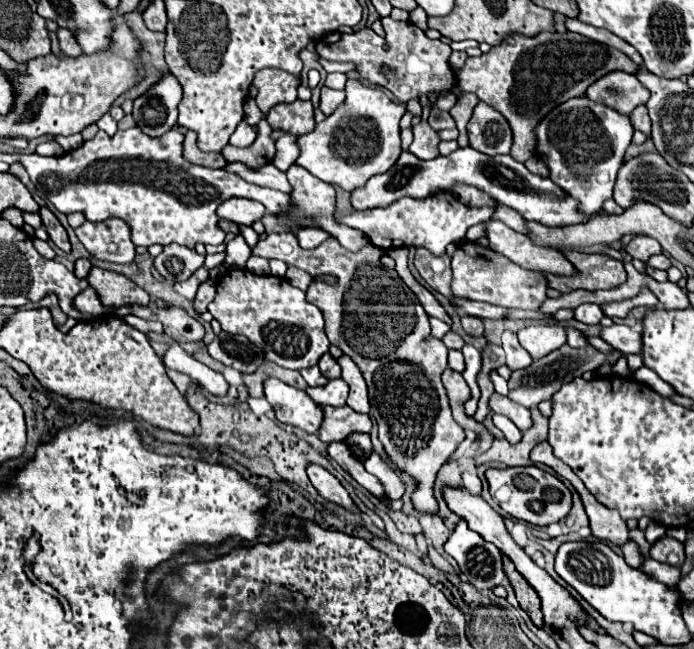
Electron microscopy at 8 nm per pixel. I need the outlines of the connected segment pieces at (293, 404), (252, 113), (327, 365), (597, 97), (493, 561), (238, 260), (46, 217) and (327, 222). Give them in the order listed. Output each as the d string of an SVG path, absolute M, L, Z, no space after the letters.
M265 380L265 398L275 408L277 420L309 434L317 434L323 422L323 408L309 398L305 390L289 386L281 380Z
M251 98L251 100L247 100L247 124L249 126L257 126L257 122L261 120L261 116L263 116L263 112L257 108L257 104L255 104L255 100Z
M323 354L323 356L321 356L319 368L321 368L321 374L323 374L327 380L341 378L341 368L339 368L337 360L335 360L331 354Z
M615 70L595 80L591 88L587 88L587 98L629 116L639 104L645 104L649 100L649 92L633 74Z
M463 518L457 522L443 548L457 560L461 578L475 588L493 588L505 580L499 548L473 532Z
M237 234L233 240L227 242L227 258L225 258L225 268L245 268L247 258L251 256L251 248L243 240L241 234Z
M45 206L45 208L41 208L39 210L39 214L41 214L41 218L43 218L43 226L45 226L45 230L47 230L47 234L49 234L49 238L63 250L63 252L71 252L71 244L69 244L69 238L67 238L67 232L65 232L65 228L61 226L61 222L55 218L55 214Z
M291 164L285 174L287 174L287 180L289 180L289 184L291 184L289 208L287 208L281 216L275 216L275 218L277 218L279 222L287 224L291 232L297 232L297 230L301 228L299 222L311 220L313 224L319 224L323 230L331 232L331 234L343 244L345 238L347 238L347 234L345 234L343 230L347 230L347 228L343 228L339 222L335 222L335 188L333 188L331 184L323 182L323 180L317 180L317 176L313 176L311 172L307 172L307 170L305 170L303 166L299 166L299 164Z

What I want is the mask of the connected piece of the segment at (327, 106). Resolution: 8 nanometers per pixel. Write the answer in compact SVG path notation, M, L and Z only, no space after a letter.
M327 86L321 88L321 110L325 116L329 116L341 102L345 100L345 92L343 90L331 90Z

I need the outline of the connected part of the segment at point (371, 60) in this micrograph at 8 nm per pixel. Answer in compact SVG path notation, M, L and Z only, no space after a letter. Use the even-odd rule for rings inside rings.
M383 18L383 30L385 34L379 36L375 30L371 28L361 28L353 34L341 34L341 40L335 44L325 44L325 42L317 42L317 52L321 58L327 58L331 62L351 62L355 64L355 70L359 72L359 76L369 82L369 84L377 84L387 88L399 102L409 102L409 100L419 100L419 96L429 96L429 94L449 94L455 86L457 86L457 76L449 64L449 56L451 56L451 46L441 42L441 40L431 40L425 36L425 32L421 28L417 28L411 22L397 22L393 18ZM411 58L419 58L419 66L411 64Z

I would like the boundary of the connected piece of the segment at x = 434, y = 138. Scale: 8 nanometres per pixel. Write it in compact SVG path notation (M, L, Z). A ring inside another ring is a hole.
M429 124L413 126L413 142L409 146L409 152L419 156L421 160L431 160L439 154L437 144L439 144L439 136Z

